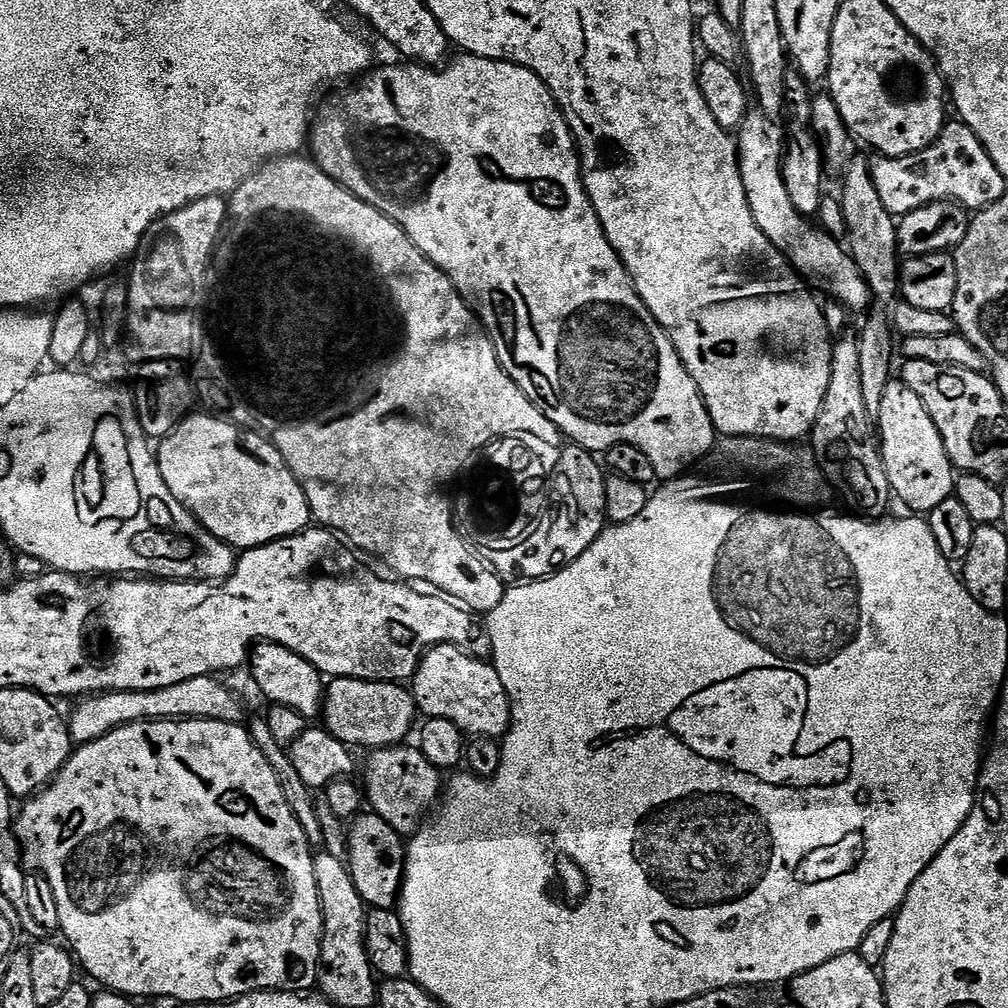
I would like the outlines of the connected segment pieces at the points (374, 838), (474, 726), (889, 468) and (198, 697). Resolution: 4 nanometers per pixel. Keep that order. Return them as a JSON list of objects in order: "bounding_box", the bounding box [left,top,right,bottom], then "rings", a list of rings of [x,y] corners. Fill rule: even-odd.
[{"bounding_box":[348,814,406,909],"rings":[[[361,814],[351,823],[348,829],[349,871],[354,878],[354,886],[358,886],[358,894],[362,897],[369,909],[397,907],[400,899],[400,889],[404,886],[404,863],[406,861],[405,837],[390,826],[380,816],[375,814]]]},{"bounding_box":[410,644,512,738],"rings":[[[439,644],[430,648],[422,658],[416,675],[410,681],[412,699],[417,709],[428,718],[446,718],[454,722],[465,734],[472,738],[503,738],[512,725],[512,704],[506,694],[506,686],[502,686],[502,678],[498,678],[495,664],[479,656],[471,656],[462,648],[453,644]]]},{"bounding_box":[878,378,956,514],"rings":[[[892,378],[882,394],[878,439],[884,469],[897,501],[901,500],[913,513],[927,514],[950,499],[956,486],[952,459],[946,454],[942,434],[922,398],[903,379]]]},{"bounding_box":[68,675,245,745],"rings":[[[215,675],[199,676],[190,678],[186,682],[178,682],[174,686],[166,686],[158,690],[149,692],[106,692],[103,694],[93,695],[85,699],[76,708],[76,713],[70,716],[68,720],[68,733],[72,736],[73,745],[89,744],[106,734],[110,734],[116,728],[123,724],[134,724],[141,720],[217,720],[218,722],[230,722],[239,724],[245,718],[244,708],[240,705],[240,700],[223,684],[223,679]]]}]

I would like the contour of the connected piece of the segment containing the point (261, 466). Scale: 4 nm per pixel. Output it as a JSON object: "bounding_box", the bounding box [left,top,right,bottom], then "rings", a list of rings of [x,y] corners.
{"bounding_box":[155,414,314,550],"rings":[[[189,414],[180,421],[180,424],[170,433],[159,441],[158,447],[155,449],[156,461],[158,462],[158,470],[162,474],[162,482],[166,482],[166,486],[170,486],[170,494],[174,494],[174,498],[178,498],[178,502],[182,502],[182,506],[187,508],[196,521],[202,525],[210,534],[214,534],[219,540],[224,541],[229,548],[233,550],[247,550],[250,548],[261,548],[275,540],[281,540],[287,536],[296,536],[303,532],[305,528],[313,523],[314,517],[312,507],[308,504],[306,494],[302,490],[302,486],[294,478],[292,467],[288,465],[287,460],[282,458],[282,454],[272,444],[272,441],[265,438],[259,431],[239,432],[228,418],[221,418],[216,414],[203,414],[204,416],[195,416]]]}

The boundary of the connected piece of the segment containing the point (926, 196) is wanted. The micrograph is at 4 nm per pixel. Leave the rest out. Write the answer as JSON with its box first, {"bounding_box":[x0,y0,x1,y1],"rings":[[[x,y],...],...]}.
{"bounding_box":[871,123,1006,218],"rings":[[[945,123],[939,138],[929,148],[923,148],[913,156],[880,158],[877,164],[871,165],[873,182],[891,216],[899,218],[937,202],[951,202],[965,210],[979,210],[989,208],[1006,195],[1006,178],[998,166],[994,166],[992,156],[978,134],[974,134],[969,124],[955,123]]]}

